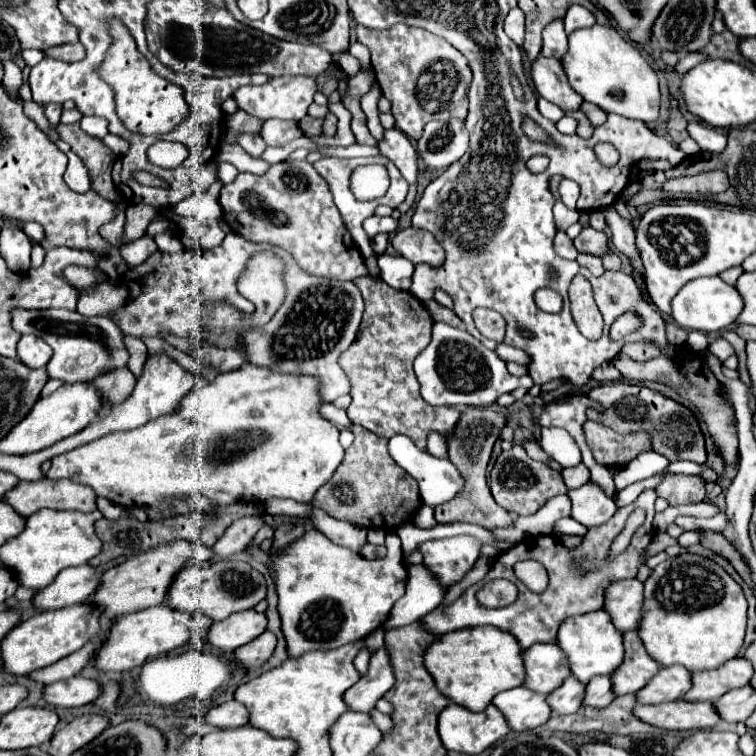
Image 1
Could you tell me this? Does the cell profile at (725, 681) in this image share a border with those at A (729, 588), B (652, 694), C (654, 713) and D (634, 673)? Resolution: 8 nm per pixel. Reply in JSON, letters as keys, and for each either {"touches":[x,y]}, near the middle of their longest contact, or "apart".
{"A":{"touches":[715,667]},"B":{"touches":[688,688]},"C":{"touches":[696,701]},"D":"apart"}

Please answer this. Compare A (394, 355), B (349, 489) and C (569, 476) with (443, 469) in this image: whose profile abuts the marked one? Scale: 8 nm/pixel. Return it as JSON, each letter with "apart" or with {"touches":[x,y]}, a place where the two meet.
{"A":{"touches":[410,439]},"B":{"touches":[404,471]},"C":"apart"}

